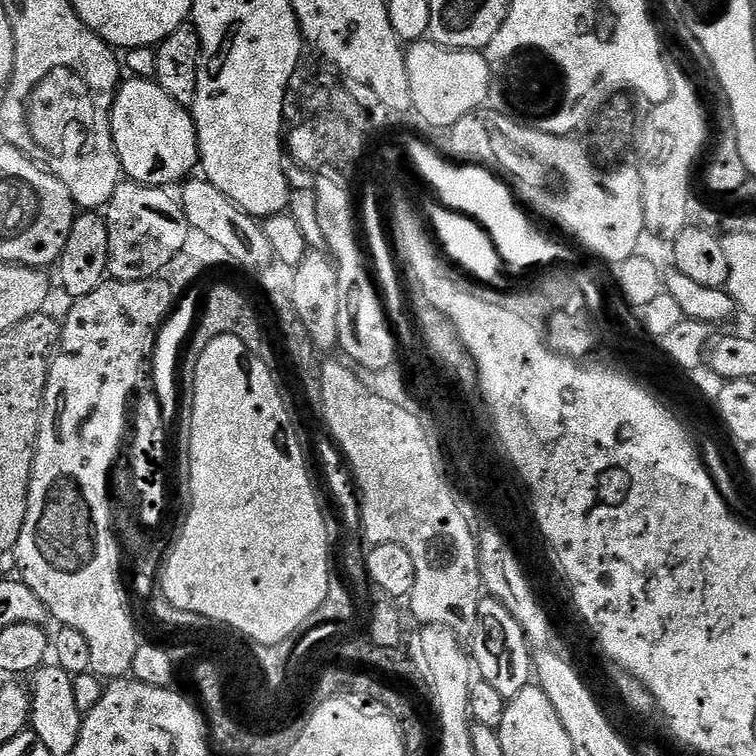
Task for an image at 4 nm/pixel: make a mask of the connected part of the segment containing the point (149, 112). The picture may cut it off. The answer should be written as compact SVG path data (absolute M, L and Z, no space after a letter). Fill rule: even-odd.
M128 78L120 84L116 92L116 101L112 108L112 134L117 156L120 159L120 171L136 184L149 184L155 188L168 188L179 185L197 171L200 162L200 147L196 124L191 111L185 105L174 102L166 90L155 79L138 80Z

